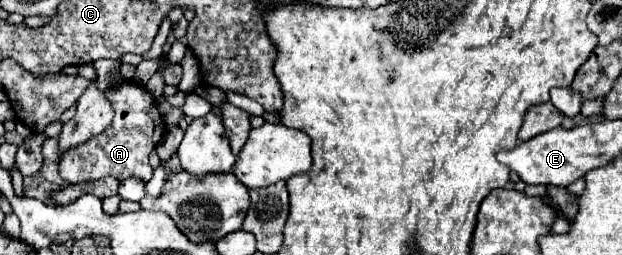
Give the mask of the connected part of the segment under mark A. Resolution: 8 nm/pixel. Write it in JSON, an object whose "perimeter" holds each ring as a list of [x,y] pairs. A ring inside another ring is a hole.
{"perimeter":[[[122,82],[120,86],[114,86],[104,92],[108,102],[114,108],[114,120],[106,132],[94,136],[86,144],[80,144],[66,152],[66,156],[60,158],[60,178],[68,184],[84,184],[90,180],[102,180],[102,178],[116,178],[124,180],[128,176],[138,176],[144,182],[152,178],[152,168],[148,164],[148,154],[156,148],[156,144],[164,136],[164,120],[158,112],[156,100],[152,94],[138,86],[136,82]]]}

